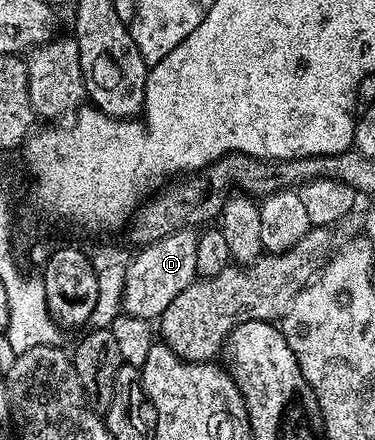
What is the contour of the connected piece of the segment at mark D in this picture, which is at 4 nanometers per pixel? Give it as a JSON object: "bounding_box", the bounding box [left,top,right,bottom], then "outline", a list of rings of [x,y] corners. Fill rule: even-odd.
{"bounding_box":[123,228,198,321],"outline":[[[184,228],[153,243],[143,245],[134,260],[127,263],[125,288],[123,288],[123,311],[129,316],[151,321],[159,319],[168,305],[198,278],[197,238],[195,229]]]}

